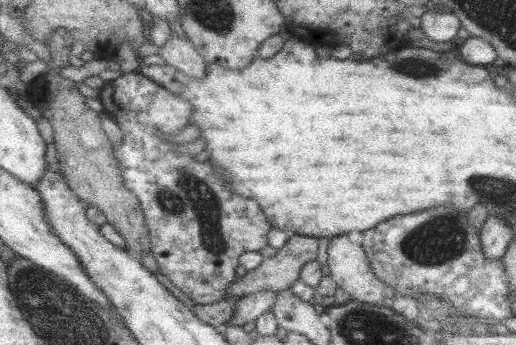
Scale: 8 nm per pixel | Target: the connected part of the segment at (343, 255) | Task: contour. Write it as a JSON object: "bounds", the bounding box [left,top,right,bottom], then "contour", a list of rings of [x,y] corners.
{"bounds":[326,234,398,306],"contour":[[[339,234],[330,238],[326,253],[328,255],[326,263],[329,267],[329,277],[336,283],[337,288],[343,289],[349,299],[383,306],[389,305],[391,300],[398,295],[388,285],[379,281],[375,274],[371,272],[371,267],[362,245],[349,241],[345,234]]]}

